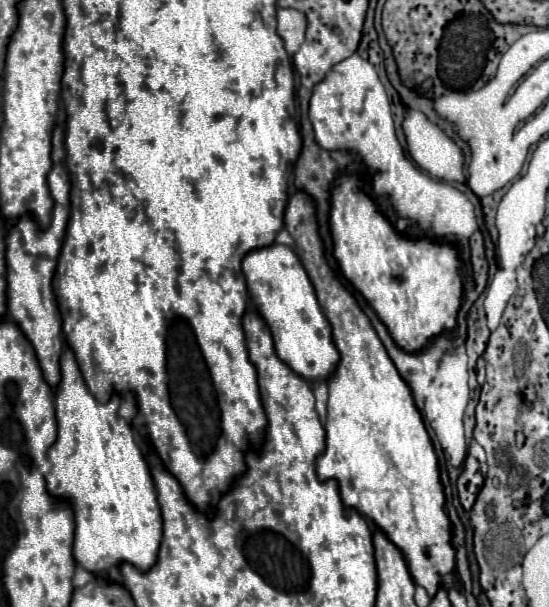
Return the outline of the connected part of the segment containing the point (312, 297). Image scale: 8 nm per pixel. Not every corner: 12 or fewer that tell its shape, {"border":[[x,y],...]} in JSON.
{"border":[[299,257],[243,259],[279,359],[309,383],[337,365],[333,331]]}

